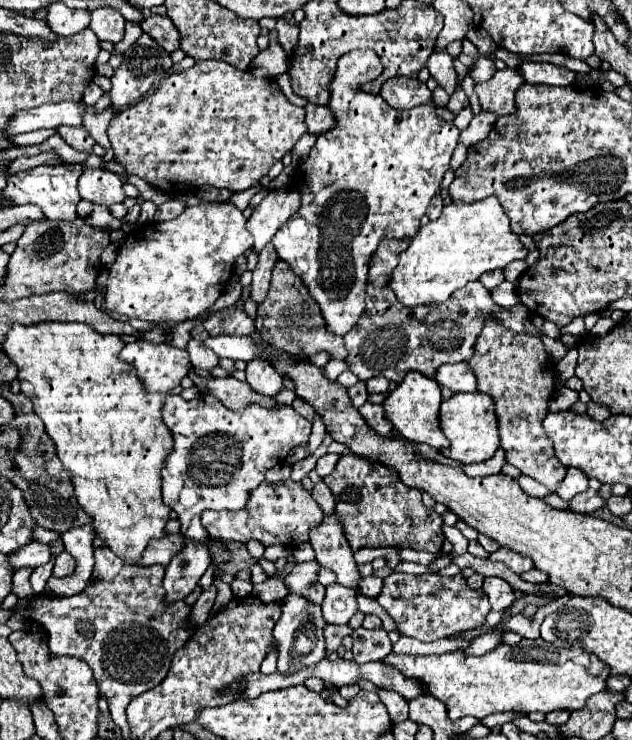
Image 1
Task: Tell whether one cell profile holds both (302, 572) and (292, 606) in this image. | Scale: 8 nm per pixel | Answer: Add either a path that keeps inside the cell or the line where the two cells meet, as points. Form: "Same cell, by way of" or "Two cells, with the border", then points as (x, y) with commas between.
Two cells, with the border (290, 594), (295, 594), (304, 597), (307, 601), (309, 601), (310, 604), (321, 606)

